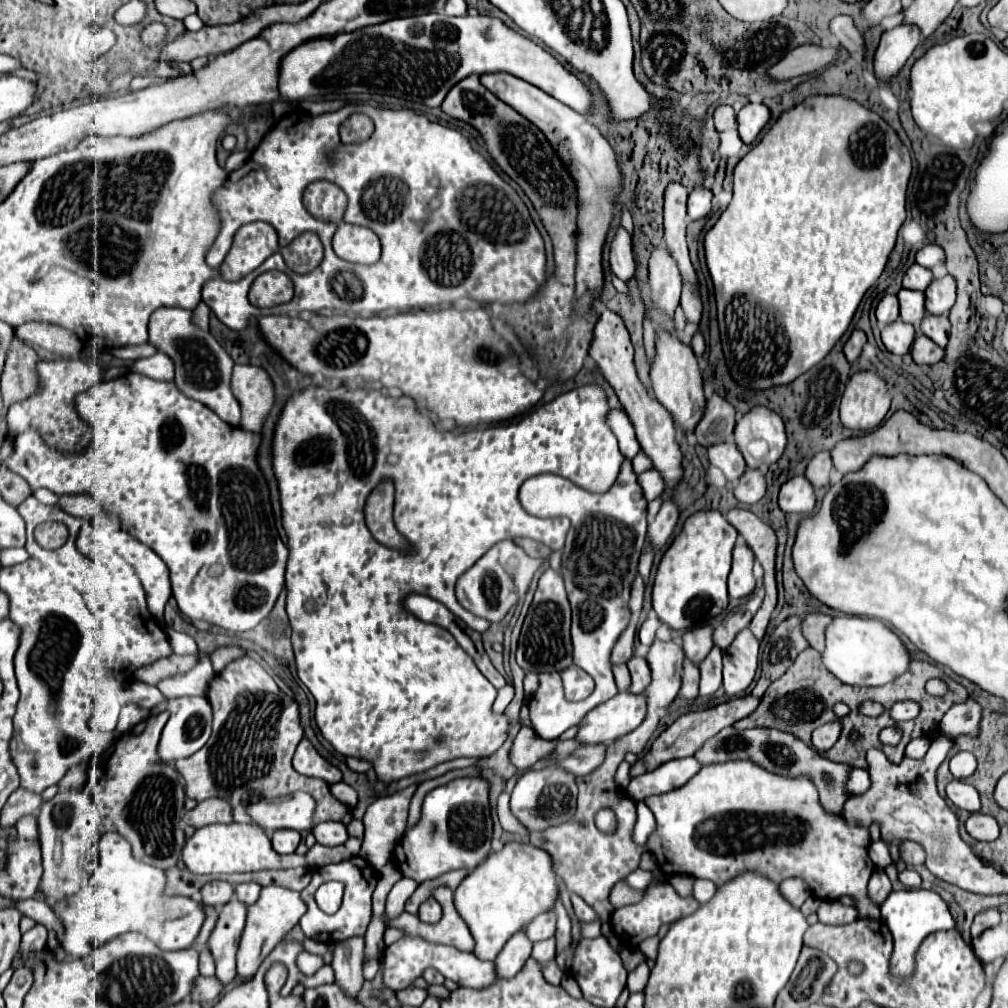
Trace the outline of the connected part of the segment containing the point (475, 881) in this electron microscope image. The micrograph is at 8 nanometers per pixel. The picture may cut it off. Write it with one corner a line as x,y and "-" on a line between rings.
506,843
502,851
488,855
454,891
454,905
476,941
474,955
482,961
494,961
506,941
524,929
540,911
552,911
560,899
558,879
552,869
552,857
532,845

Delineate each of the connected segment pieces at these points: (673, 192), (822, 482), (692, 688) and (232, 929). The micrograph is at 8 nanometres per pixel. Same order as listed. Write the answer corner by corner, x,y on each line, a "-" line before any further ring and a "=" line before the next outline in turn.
672,183
664,195
664,245
676,259
682,275
682,283
696,285
696,273
688,257
686,247
686,199
688,189
680,183
=
820,451
814,455
814,459
808,463
806,479
812,483
814,489
822,489
830,485
830,471
832,471
832,457
828,451
=
684,661
684,675
682,675
682,689
680,697
686,701
694,701
698,697
698,667
694,663
=
232,899
218,913
216,927
208,939
208,949
216,961
216,977
228,985
236,977
236,951
246,923
246,905

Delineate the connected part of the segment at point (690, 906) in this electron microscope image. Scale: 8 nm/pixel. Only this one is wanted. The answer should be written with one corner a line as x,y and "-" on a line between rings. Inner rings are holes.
656,883
654,887
646,889
646,893
644,893
640,903
620,907
620,909
616,909
612,913
612,929
614,929
614,933
620,937
620,941
624,945
638,947
644,939
654,937
664,923
672,923
672,921
676,921
676,919
680,919
684,915
690,915
694,909
696,909
696,901
694,899
680,897
674,891
674,887
670,887
668,883

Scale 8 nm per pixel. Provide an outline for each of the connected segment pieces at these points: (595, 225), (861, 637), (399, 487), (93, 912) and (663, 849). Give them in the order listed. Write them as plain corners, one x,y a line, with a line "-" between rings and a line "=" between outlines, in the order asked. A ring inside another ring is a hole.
508,73
482,75
480,83
488,91
492,91
498,99
514,107
528,121
532,121
540,131
544,131
550,145
560,155
566,169
578,183
580,243
578,243
578,267
576,267
576,307
580,307
580,311
586,311
592,305
592,301
598,299
604,283
602,245
612,221
612,199
620,189
620,171
614,159
614,151
608,145
608,141
600,135
600,131
584,115
576,113
568,105
550,97
542,89
=
842,615
826,627
826,649
820,653
824,667
846,685
878,687
898,679
908,669
908,651
882,621
868,617
=
308,385
306,389
292,391
290,397
284,403
284,409
276,421
274,427
274,439
272,439
272,469
274,477
278,483
280,491
280,507
282,507
282,525
288,535
288,567
286,567
286,613
290,617
292,625
292,647
296,653
296,671
300,681
310,689
310,693
316,699
316,723
322,731
322,735
332,743
332,747
348,757
360,757
360,759
370,759
374,763
374,769
378,773
380,781
396,781
414,773
422,773
438,763
452,761
458,757
490,757
504,741
508,733
508,719
504,715
494,715
492,713
492,703
496,699
496,689
494,685
480,673
480,669
474,665
474,661
458,647
456,639
442,627
438,625
428,625
424,621
412,619
410,613
402,609
402,599
410,591
414,593
424,593
432,599
438,599
444,603
454,615
460,615
460,619
472,627
474,631
486,631
488,621
474,617
468,613
462,605
458,605
454,597
454,585
458,577
468,571
490,547
494,547
498,541
504,539
516,539
516,537
528,537
534,541
540,541
548,545
552,551
562,549
566,541
566,533
570,529
570,519
542,519
534,517
524,511
524,507
518,501
518,489
520,485
540,473
554,473
560,477
570,479
574,485
590,491
590,493
604,493
616,483
616,477
620,475
620,467
624,463
624,455
620,455
618,441
606,423
612,407
608,403
606,391
596,385
582,385
576,387
568,393
558,395
554,401
530,411
516,423
508,425
496,425
488,429
474,429
470,433
452,433
452,431
438,431
434,421
426,415
420,413
416,407
400,407
396,399
390,399
382,395
380,391
374,389
348,389
346,385
338,385
336,389
326,389
324,385
-
390,479
394,483
394,525
398,533
408,541
410,549
392,549
386,547
378,541
374,541
372,533
366,527
364,519
364,507
368,495
384,481
-
306,603
314,603
314,611
306,611
=
104,833
96,847
100,865
97,851
91,850
89,862
98,869
90,875
88,885
80,893
52,903
52,911
62,925
60,945
64,953
82,959
96,947
102,947
116,935
128,931
144,933
144,937
152,939
162,951
182,951
192,947
204,923
202,903
184,895
166,895
166,873
134,859
132,845
120,833
=
748,759
714,763
702,767
684,787
650,797
646,805
658,823
654,835
648,839
648,851
656,855
658,865
664,865
660,869
668,875
684,873
696,879
710,879
716,885
726,883
744,871
758,871
776,883
788,877
800,877
808,883
814,897
826,901
852,897
860,918
880,920
879,906
870,903
866,889
874,869
874,863
868,857
870,831
868,827
850,825
840,813
824,811
816,785
808,775
796,779
776,775

